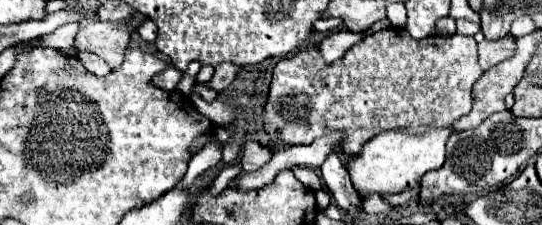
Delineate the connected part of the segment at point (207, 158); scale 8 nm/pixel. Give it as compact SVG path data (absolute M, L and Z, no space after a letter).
M214 141L206 143L206 145L204 145L204 147L190 159L190 163L188 163L188 171L186 171L186 175L182 177L182 181L180 181L176 187L190 187L192 181L194 181L200 173L204 173L206 169L214 167L218 161L220 161L218 145L216 145Z

